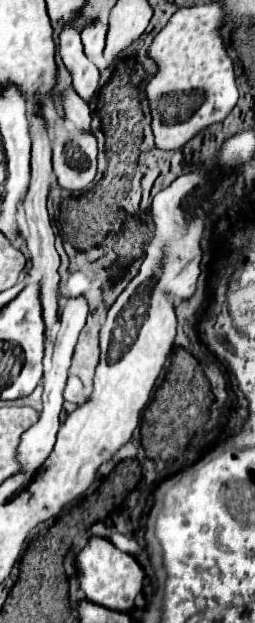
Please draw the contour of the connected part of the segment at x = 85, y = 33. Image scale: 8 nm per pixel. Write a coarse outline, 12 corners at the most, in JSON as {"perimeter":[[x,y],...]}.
{"perimeter":[[86,22],[80,36],[88,58],[104,50],[108,24]]}

